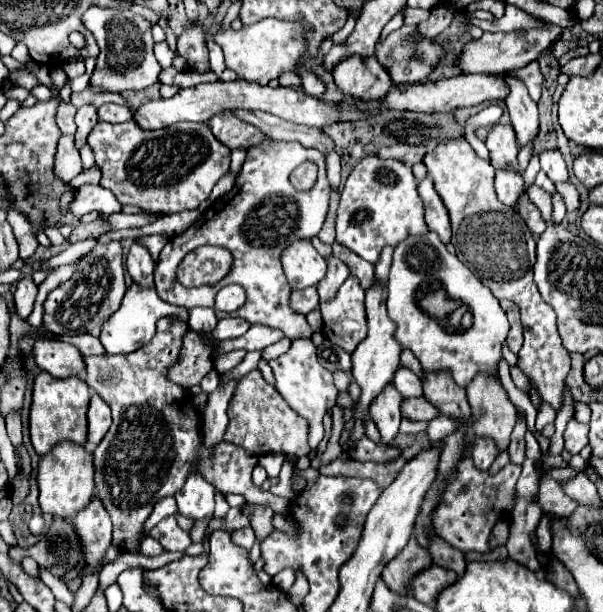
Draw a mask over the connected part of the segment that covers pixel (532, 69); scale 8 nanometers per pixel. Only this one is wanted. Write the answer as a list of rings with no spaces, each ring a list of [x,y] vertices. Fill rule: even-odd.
[[[532,61],[532,63],[528,63],[528,65],[522,67],[522,69],[508,71],[508,75],[524,81],[524,85],[528,87],[528,93],[530,93],[530,97],[532,97],[534,101],[540,99],[540,91],[542,91],[542,89],[540,89],[540,87],[542,87],[542,71],[540,71],[538,61]]]

